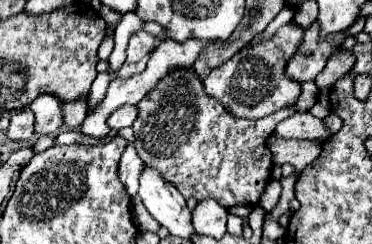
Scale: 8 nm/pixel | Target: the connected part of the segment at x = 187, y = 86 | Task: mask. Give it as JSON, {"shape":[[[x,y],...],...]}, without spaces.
{"shape":[[[182,69],[182,71],[174,71],[170,73],[152,93],[148,93],[140,103],[140,115],[134,121],[132,129],[136,135],[134,147],[138,157],[158,169],[162,173],[162,177],[168,177],[168,181],[172,185],[176,185],[176,189],[182,193],[184,199],[196,197],[196,201],[204,201],[204,199],[216,199],[222,207],[234,207],[234,205],[256,205],[264,187],[270,181],[272,175],[272,153],[268,153],[268,145],[266,145],[266,137],[274,131],[276,123],[294,115],[294,113],[302,113],[302,111],[310,111],[314,107],[318,99],[318,87],[314,85],[314,81],[304,81],[300,83],[300,97],[296,99],[296,105],[290,105],[288,109],[280,109],[268,117],[256,119],[256,121],[248,121],[248,119],[238,119],[232,117],[232,113],[228,113],[224,109],[224,105],[220,105],[220,101],[208,97],[204,93],[202,81],[196,77],[194,71]]]}

